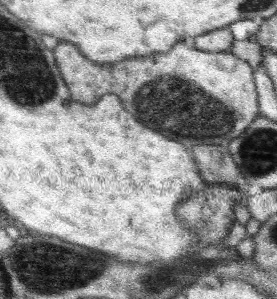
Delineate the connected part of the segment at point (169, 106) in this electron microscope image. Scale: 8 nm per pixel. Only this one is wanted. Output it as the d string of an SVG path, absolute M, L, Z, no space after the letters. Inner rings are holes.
M69 41L55 47L55 59L67 89L75 101L96 104L108 94L119 95L131 105L133 117L145 121L149 129L181 141L181 145L228 145L252 124L259 113L259 91L255 91L253 69L243 58L229 52L205 52L194 49L190 42L180 42L169 53L133 57L115 64L99 64L83 57ZM145 89L153 89L149 105L141 101Z

